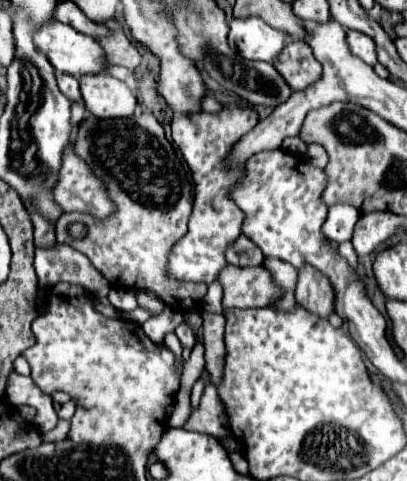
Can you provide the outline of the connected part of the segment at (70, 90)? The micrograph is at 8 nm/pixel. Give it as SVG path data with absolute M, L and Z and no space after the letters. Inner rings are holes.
M55 73L57 75L57 83L61 93L69 99L69 101L81 101L81 91L79 91L79 81L71 75L65 73Z

